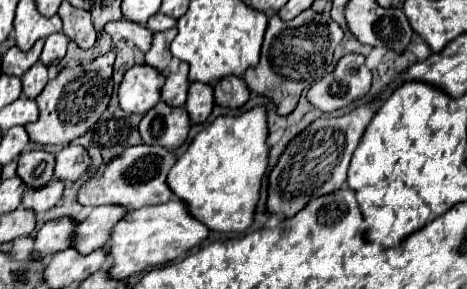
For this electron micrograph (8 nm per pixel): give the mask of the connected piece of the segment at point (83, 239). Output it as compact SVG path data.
M113 206L93 208L89 218L77 224L75 228L75 238L73 238L75 250L81 252L83 256L91 254L93 250L99 250L101 244L105 244L105 232L109 232L109 228L113 228L113 224L121 220L121 216L123 216L121 208Z

